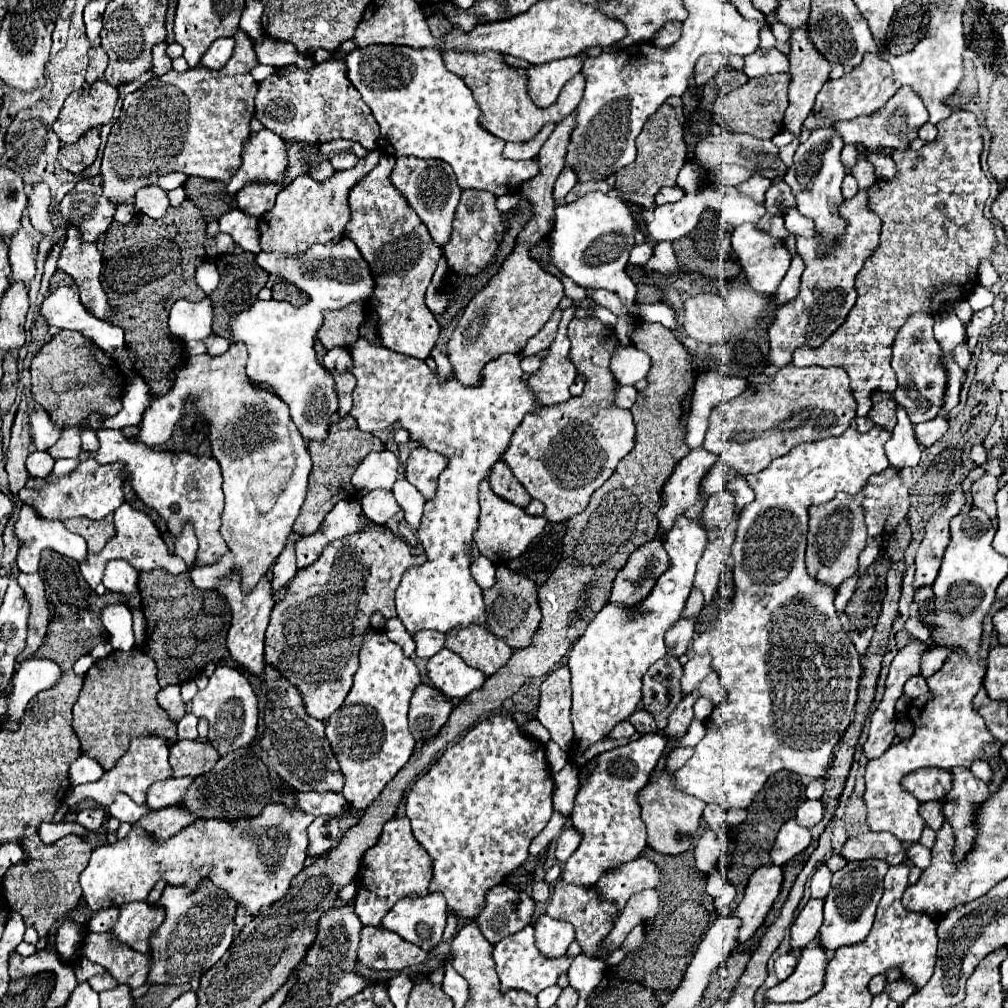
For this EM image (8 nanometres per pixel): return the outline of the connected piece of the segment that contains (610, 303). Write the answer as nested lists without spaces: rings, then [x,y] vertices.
[[[589,290],[587,294],[589,294],[595,302],[599,302],[601,306],[607,306],[613,314],[617,314],[617,316],[627,314],[627,308],[623,306],[623,302],[619,300],[619,296],[617,296],[617,294],[607,292],[607,290]]]

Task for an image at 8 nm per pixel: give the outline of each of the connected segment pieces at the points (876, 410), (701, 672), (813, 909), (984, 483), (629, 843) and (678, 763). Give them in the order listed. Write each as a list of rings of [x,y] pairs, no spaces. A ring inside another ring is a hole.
[[[879,392],[879,394],[873,394],[873,408],[869,410],[867,416],[875,422],[875,426],[891,432],[895,428],[895,422],[897,422],[895,410],[897,410],[897,402],[895,402],[893,394]]]
[[[693,656],[685,664],[685,674],[681,678],[681,692],[683,692],[683,696],[693,694],[697,690],[701,680],[711,672],[709,664],[711,664],[711,656]]]
[[[811,898],[791,926],[791,948],[805,948],[823,924],[823,898]]]
[[[991,474],[981,476],[975,484],[973,484],[973,506],[981,508],[985,514],[997,514],[995,508],[995,494],[999,490],[997,478]]]
[[[643,734],[643,738],[627,746],[613,748],[595,756],[597,766],[579,774],[579,792],[571,812],[573,828],[581,834],[581,844],[565,862],[561,879],[570,884],[590,886],[609,870],[631,862],[647,848],[647,830],[641,822],[637,792],[649,782],[665,748],[663,734]],[[625,838],[625,840],[623,840]]]
[[[678,747],[666,758],[665,767],[669,772],[675,772],[691,758],[694,750],[692,747]]]

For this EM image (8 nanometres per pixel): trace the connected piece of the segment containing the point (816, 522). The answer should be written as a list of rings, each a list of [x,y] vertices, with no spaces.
[[[839,492],[831,502],[809,508],[809,536],[807,536],[807,572],[811,578],[837,590],[847,578],[851,578],[859,564],[859,554],[867,546],[867,526],[863,522],[861,508],[863,492],[849,496]]]

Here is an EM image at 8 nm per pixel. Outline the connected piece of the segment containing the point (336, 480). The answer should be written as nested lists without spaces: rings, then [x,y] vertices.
[[[345,416],[337,422],[333,422],[329,428],[329,436],[325,440],[319,440],[319,442],[313,440],[309,444],[313,470],[309,474],[309,490],[307,490],[305,504],[301,506],[301,514],[293,526],[293,530],[297,534],[301,534],[301,536],[313,534],[339,500],[357,496],[357,490],[351,484],[351,476],[357,470],[357,466],[363,462],[363,458],[373,450],[385,450],[385,444],[379,438],[375,438],[373,434],[363,434],[361,430],[357,430],[351,416]]]

